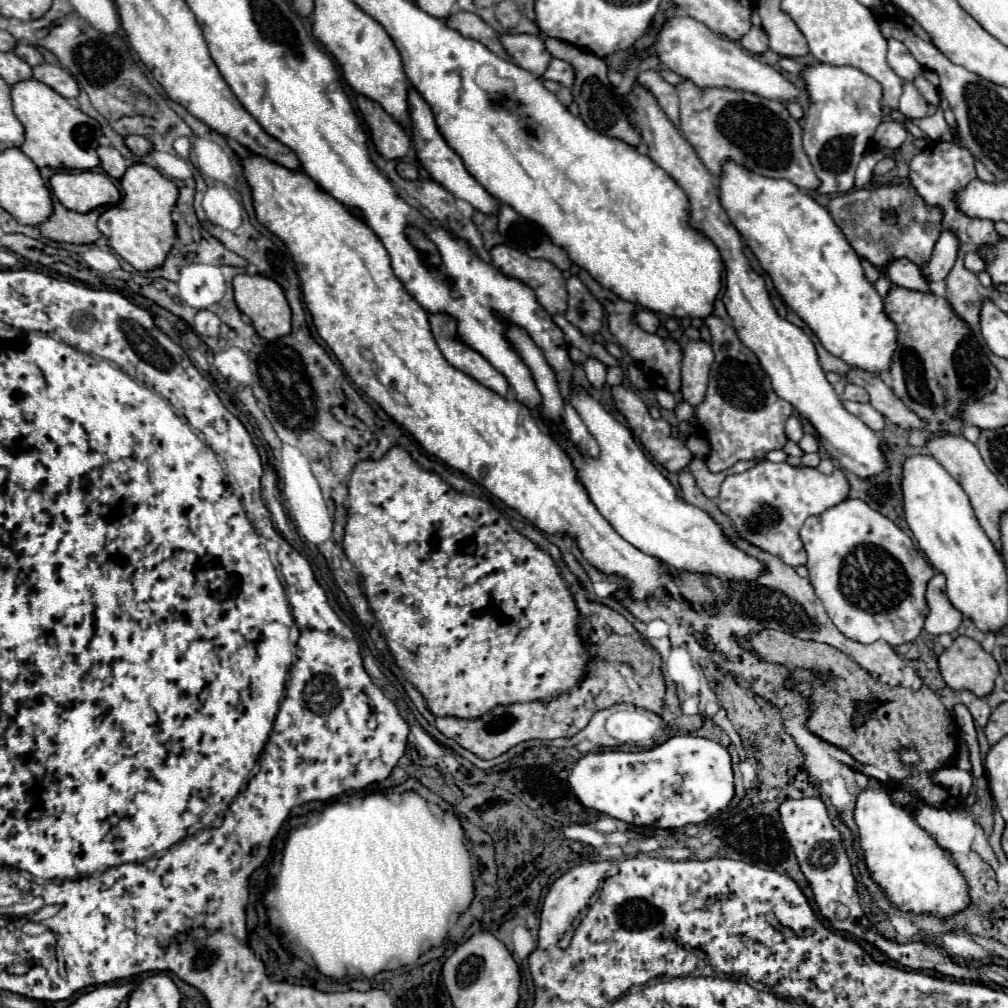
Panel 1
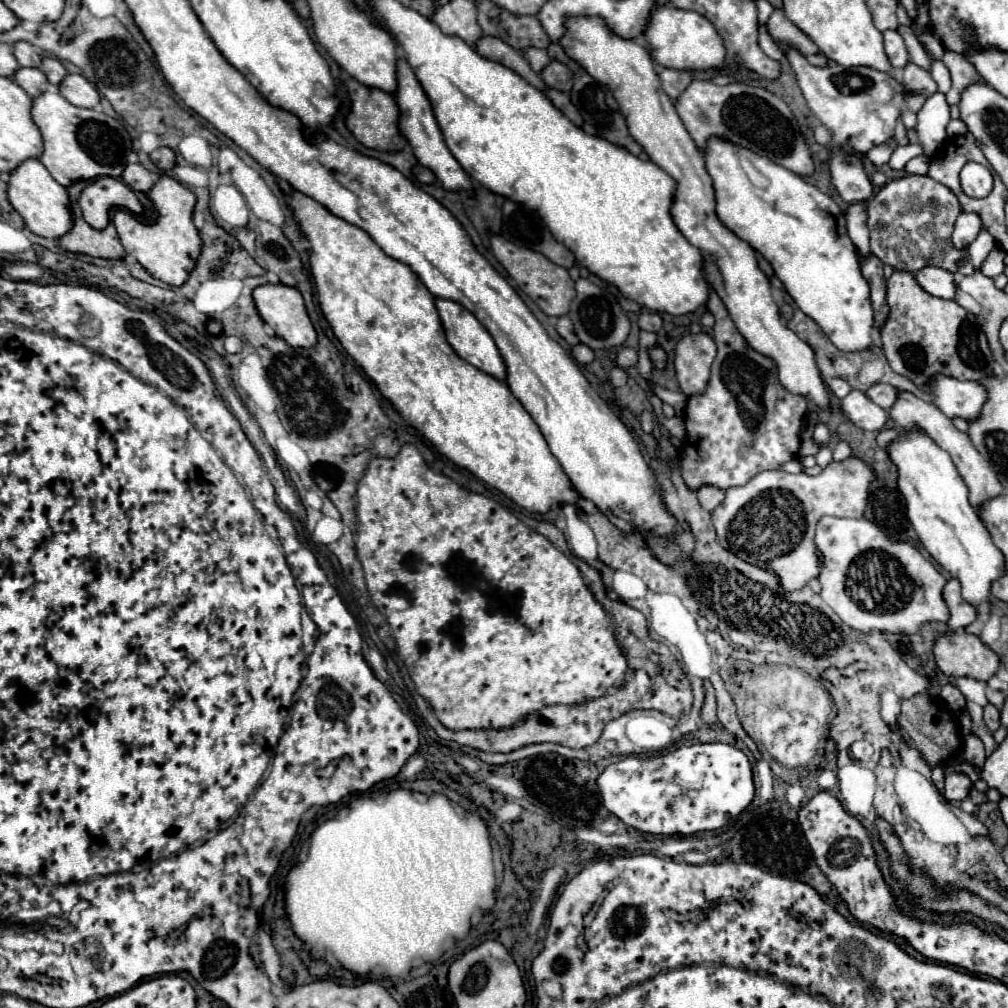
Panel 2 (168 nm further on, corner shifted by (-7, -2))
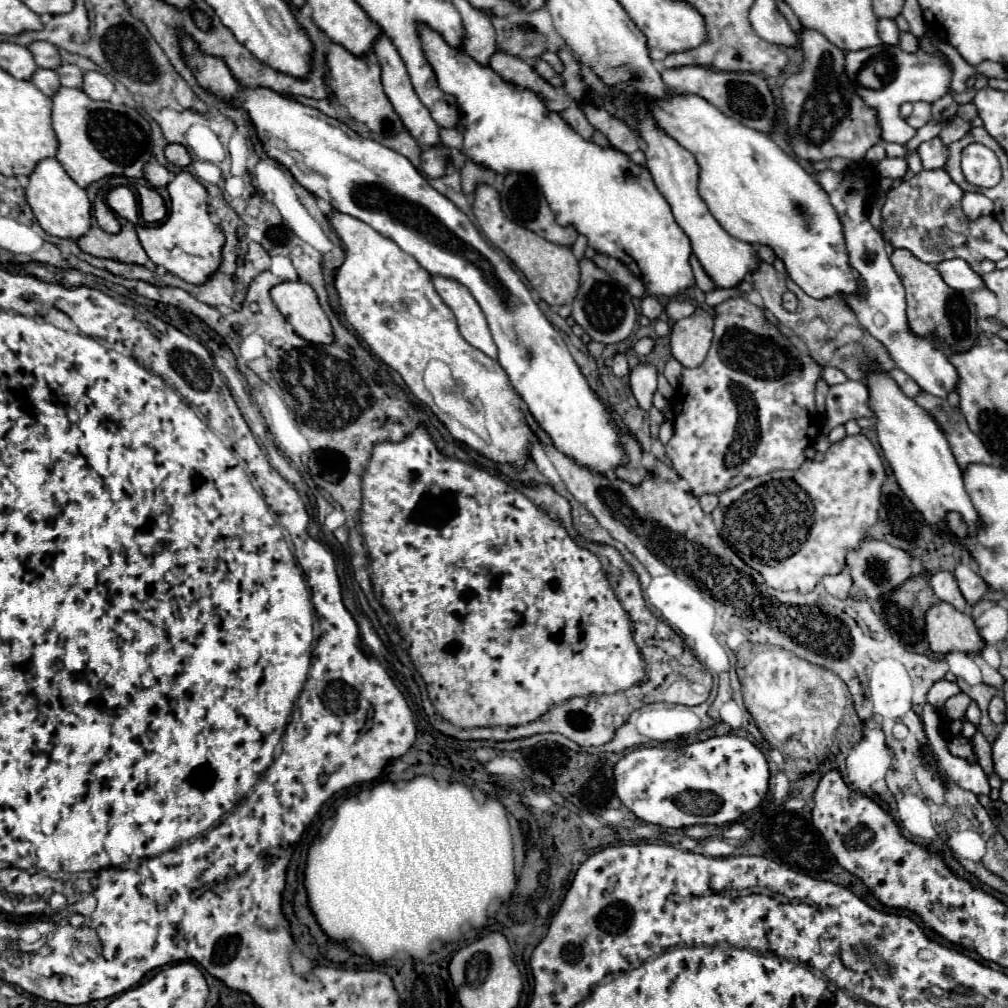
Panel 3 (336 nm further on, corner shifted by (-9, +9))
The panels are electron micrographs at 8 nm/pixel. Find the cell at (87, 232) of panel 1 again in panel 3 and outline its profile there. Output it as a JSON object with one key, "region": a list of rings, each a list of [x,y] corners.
{"region":[[[93,224],[87,234],[77,238],[77,246],[91,256],[113,258],[129,264],[145,264],[141,262],[141,246],[137,246],[137,242],[121,242],[121,232],[109,234],[97,224]]]}

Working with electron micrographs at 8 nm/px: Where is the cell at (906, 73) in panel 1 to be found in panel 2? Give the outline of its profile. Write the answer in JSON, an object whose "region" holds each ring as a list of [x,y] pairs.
{"region":[[[885,31],[883,45],[885,45],[885,53],[889,57],[889,63],[895,69],[903,69],[909,63],[909,53],[907,53],[905,43],[897,31]]]}

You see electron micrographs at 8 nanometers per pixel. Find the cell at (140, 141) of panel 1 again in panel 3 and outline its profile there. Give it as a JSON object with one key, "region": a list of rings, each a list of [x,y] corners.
{"region":[[[173,142],[173,144],[167,144],[165,156],[167,156],[167,160],[169,160],[171,164],[181,166],[181,168],[185,168],[185,166],[191,162],[191,156],[189,156],[189,152],[185,150],[185,146],[175,144],[175,142]]]}

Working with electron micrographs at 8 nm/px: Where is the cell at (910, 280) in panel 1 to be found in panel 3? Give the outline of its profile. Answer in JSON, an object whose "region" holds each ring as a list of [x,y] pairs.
{"region":[[[953,258],[953,260],[943,260],[937,264],[937,270],[941,274],[941,278],[945,280],[947,286],[951,286],[953,290],[959,292],[967,292],[967,290],[979,290],[983,288],[979,274],[975,274],[969,264],[961,258]]]}

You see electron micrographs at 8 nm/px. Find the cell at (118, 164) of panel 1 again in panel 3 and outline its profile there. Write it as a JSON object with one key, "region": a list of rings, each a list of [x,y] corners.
{"region":[[[145,164],[143,174],[145,174],[145,180],[155,188],[163,188],[173,178],[173,172],[169,172],[159,164]]]}

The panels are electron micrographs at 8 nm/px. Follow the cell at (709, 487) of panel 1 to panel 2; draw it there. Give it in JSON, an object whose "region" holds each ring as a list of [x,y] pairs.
{"region":[[[701,487],[697,491],[697,499],[705,511],[713,511],[725,499],[725,493],[717,487]]]}

